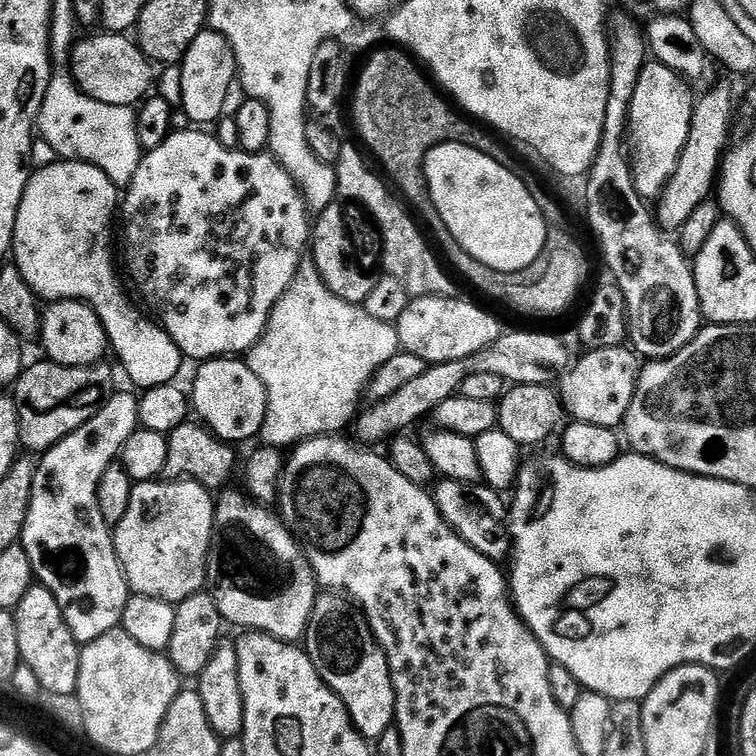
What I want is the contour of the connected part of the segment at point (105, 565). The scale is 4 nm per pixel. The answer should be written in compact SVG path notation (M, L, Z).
M128 392L109 395L94 418L90 418L90 422L49 448L35 465L32 497L25 518L22 543L26 554L30 554L35 579L48 588L50 594L54 594L66 618L66 626L70 626L70 634L74 634L77 644L81 646L121 627L120 619L130 595L128 580L116 556L113 529L102 518L102 510L98 510L98 482L102 482L102 474L106 474L108 467L119 457L126 438L136 432L139 424L140 402L135 395L132 397Z

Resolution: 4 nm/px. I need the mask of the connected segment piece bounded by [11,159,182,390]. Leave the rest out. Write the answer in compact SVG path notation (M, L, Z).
M63 159L55 163L29 175L12 235L14 266L41 301L80 300L95 310L108 331L111 351L140 390L173 383L182 361L179 346L155 319L147 320L132 305L116 281L112 261L112 223L118 220L116 184L93 164Z

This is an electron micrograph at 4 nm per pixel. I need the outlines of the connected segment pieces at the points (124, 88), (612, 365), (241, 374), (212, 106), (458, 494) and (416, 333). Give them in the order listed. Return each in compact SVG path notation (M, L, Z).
M103 34L82 39L70 53L70 75L77 87L98 102L114 106L136 106L149 95L148 87L152 84L150 61L140 51L135 39L127 40L124 34Z
M631 347L593 348L583 353L580 361L573 363L559 377L558 397L565 413L573 421L590 422L594 426L606 426L616 430L623 425L624 415L636 393L636 377L638 375L638 357Z
M217 358L205 360L199 365L196 381L190 387L190 404L201 416L199 419L221 441L256 440L260 435L266 410L268 409L268 395L264 383L250 370L250 366L240 358Z
M205 30L190 42L183 60L178 65L180 71L180 96L184 99L184 112L196 126L212 126L224 112L224 103L232 92L232 84L237 83L238 69L232 43L221 32Z
M441 479L440 486L434 490L434 499L445 522L458 533L474 550L486 558L497 562L509 559L513 551L510 531L510 512L503 504L501 493L481 482L478 484L459 484L453 480Z
M417 296L409 299L406 310L402 310L394 325L401 349L422 358L431 366L466 358L494 343L502 335L499 322L478 305L460 299L451 296Z

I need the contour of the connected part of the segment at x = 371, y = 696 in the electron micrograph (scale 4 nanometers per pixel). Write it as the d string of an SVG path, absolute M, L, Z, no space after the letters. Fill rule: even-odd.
M324 590L317 595L308 619L308 630L302 641L318 674L346 706L360 735L376 742L396 719L396 695L388 669L388 655L377 642L368 619L347 595Z

